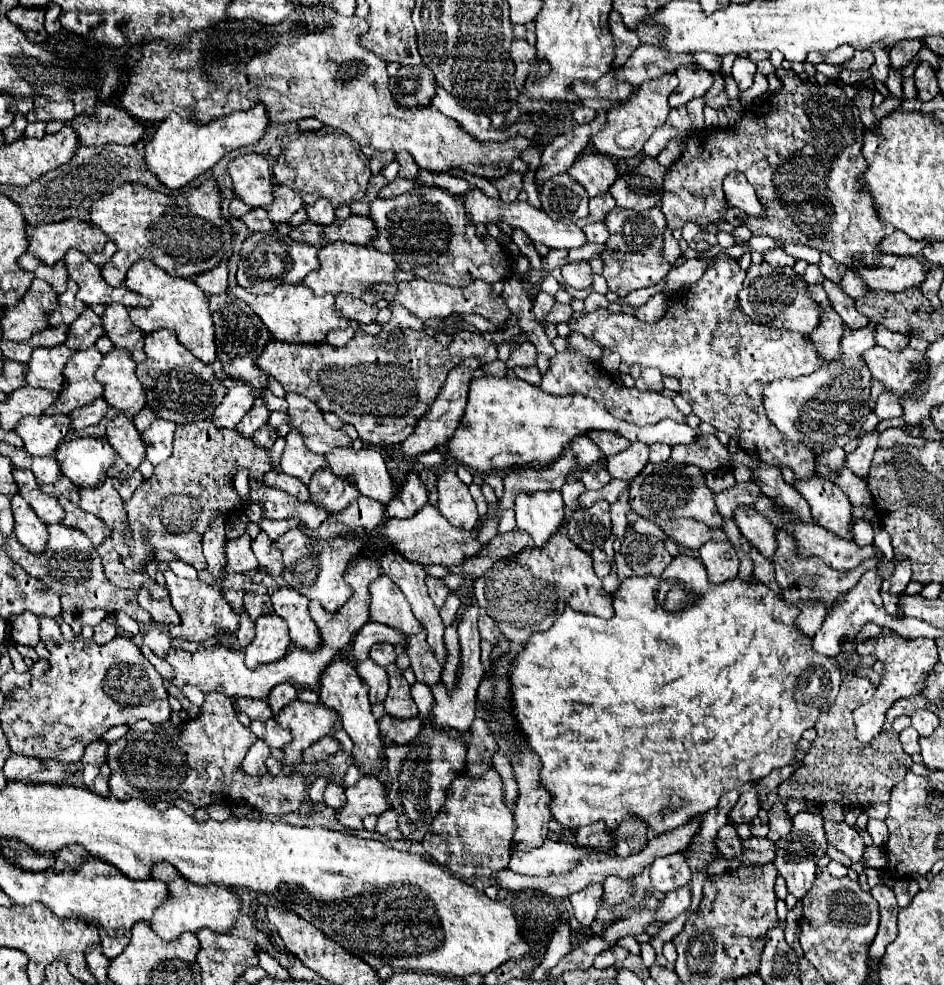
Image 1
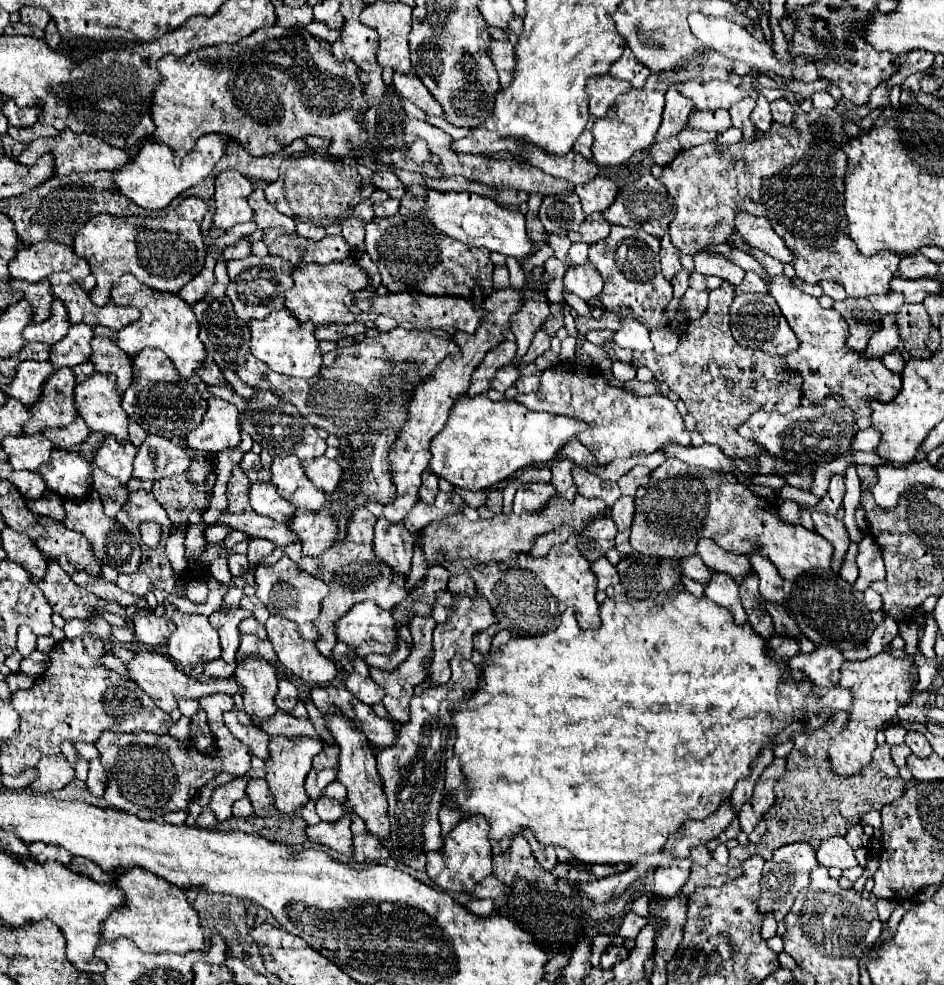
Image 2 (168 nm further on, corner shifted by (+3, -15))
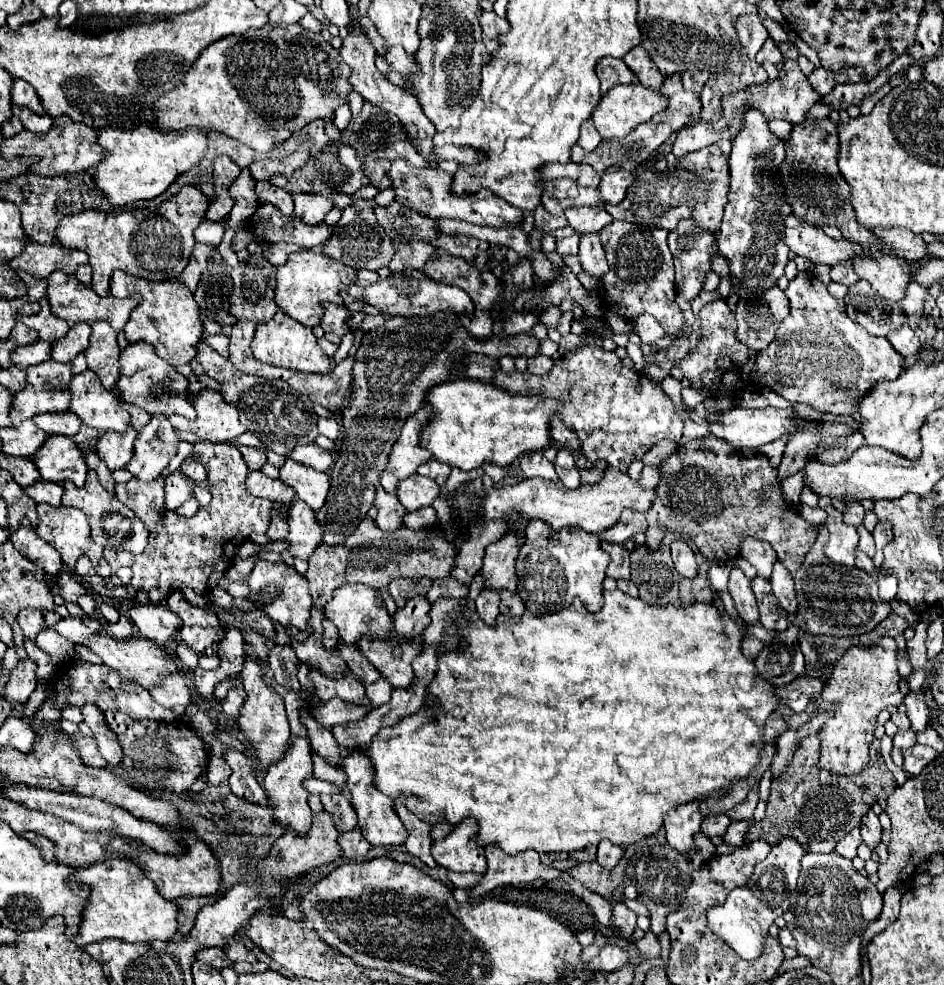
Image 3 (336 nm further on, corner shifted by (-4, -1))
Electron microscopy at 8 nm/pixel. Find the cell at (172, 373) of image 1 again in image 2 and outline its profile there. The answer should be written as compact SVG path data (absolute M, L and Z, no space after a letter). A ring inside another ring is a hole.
M139 351L133 357L133 375L133 385L123 393L123 409L131 421L141 425L147 433L155 433L171 441L181 441L185 437L185 431L193 431L193 427L201 425L209 403L201 397L199 389L193 383L183 381L181 375L177 375L177 369L173 363L169 363L169 357L163 351Z

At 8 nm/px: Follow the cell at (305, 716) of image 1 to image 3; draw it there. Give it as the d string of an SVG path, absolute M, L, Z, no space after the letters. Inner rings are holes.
M290 737L288 749L284 753L284 761L276 761L274 765L268 767L266 777L264 777L264 791L268 795L268 801L274 809L274 819L296 833L304 835L308 833L312 825L312 811L308 807L308 793L302 787L302 781L312 775L312 755L310 755L310 743L308 739L302 737Z

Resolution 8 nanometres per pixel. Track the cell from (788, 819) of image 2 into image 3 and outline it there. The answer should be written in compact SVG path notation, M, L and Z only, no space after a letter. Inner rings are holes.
M818 735L802 739L800 749L794 753L788 769L772 781L766 815L762 821L752 823L752 837L764 839L768 845L776 845L784 837L796 837L806 851L832 853L834 845L860 825L860 819L870 811L870 807L878 799L886 799L896 789L892 773L886 769L886 763L880 755L880 741L876 741L874 747L876 753L872 761L858 775L846 777L828 773L816 765L820 749Z

